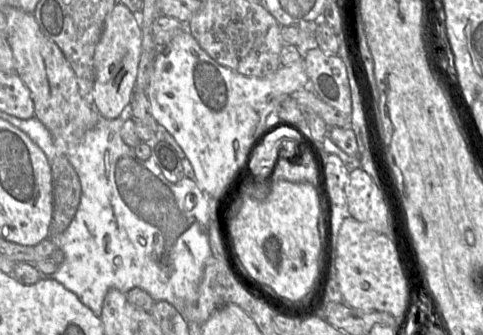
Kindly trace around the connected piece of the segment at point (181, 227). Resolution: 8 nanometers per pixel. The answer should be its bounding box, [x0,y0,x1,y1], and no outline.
[40,110,212,318]

